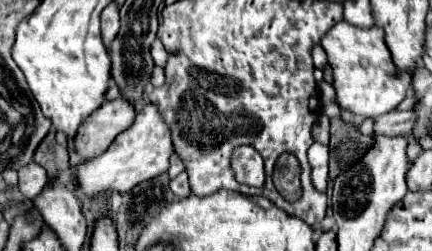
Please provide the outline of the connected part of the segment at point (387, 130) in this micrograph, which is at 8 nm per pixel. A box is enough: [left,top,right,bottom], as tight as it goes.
[374,111,414,135]

